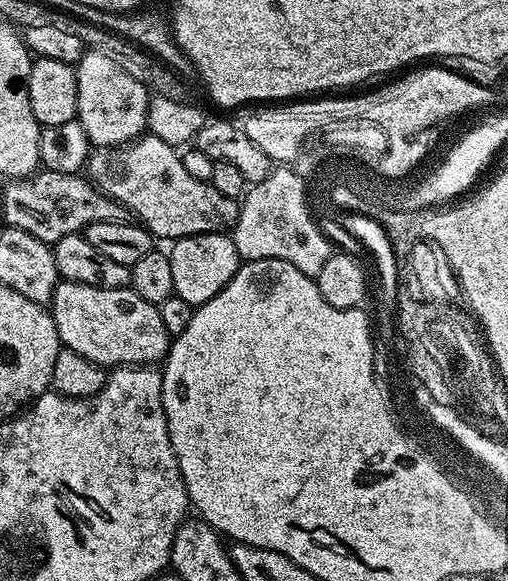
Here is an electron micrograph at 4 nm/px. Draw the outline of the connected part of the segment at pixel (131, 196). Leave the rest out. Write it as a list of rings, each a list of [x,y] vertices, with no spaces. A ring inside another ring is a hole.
[[[147,133],[127,146],[93,150],[86,164],[86,175],[102,194],[121,203],[125,212],[133,211],[135,222],[157,240],[175,241],[207,231],[227,232],[236,226],[240,216],[237,200],[222,197],[211,183],[190,177],[177,148]]]

